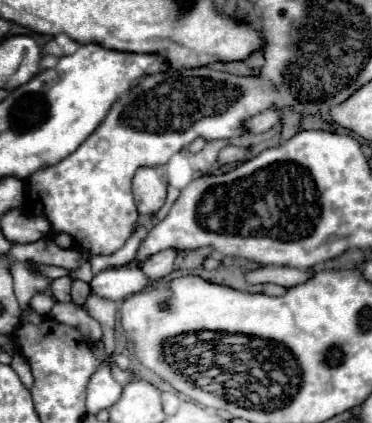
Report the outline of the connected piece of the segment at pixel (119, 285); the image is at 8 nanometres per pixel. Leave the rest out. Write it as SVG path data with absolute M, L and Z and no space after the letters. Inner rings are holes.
M118 268L118 270L102 270L90 282L92 294L106 300L122 300L130 296L130 292L138 292L146 284L154 284L154 280L146 280L140 268Z

